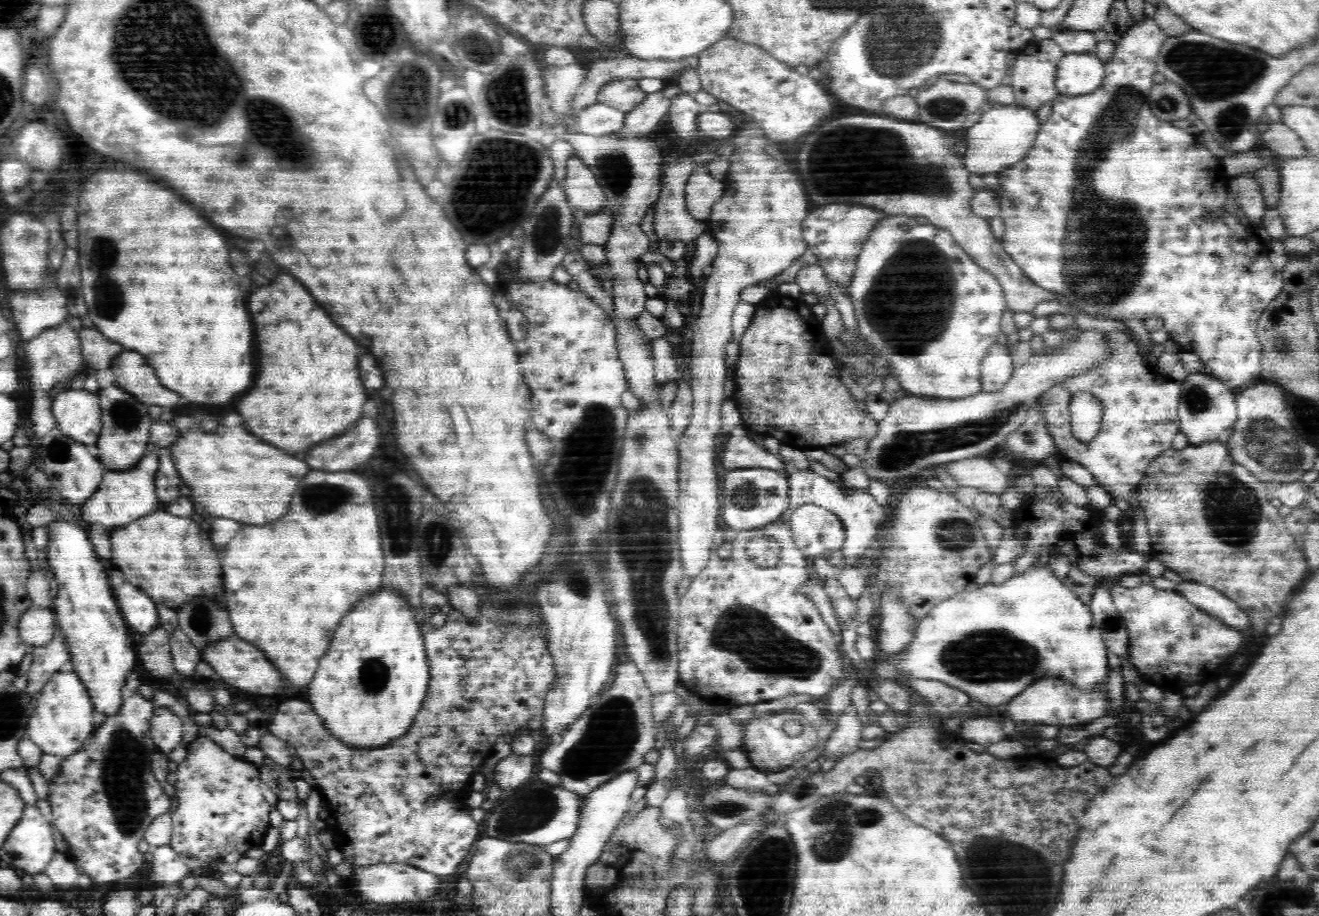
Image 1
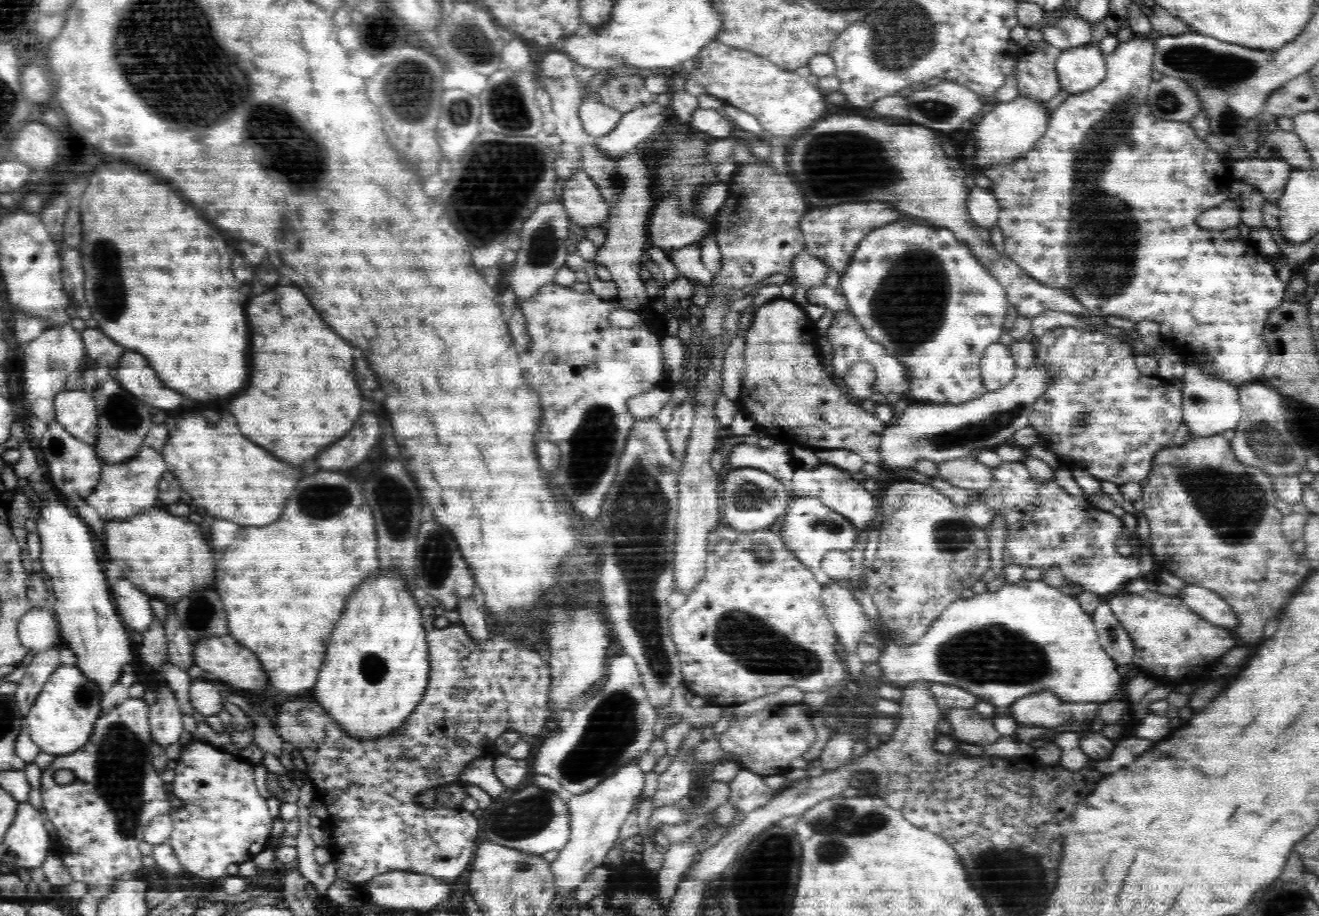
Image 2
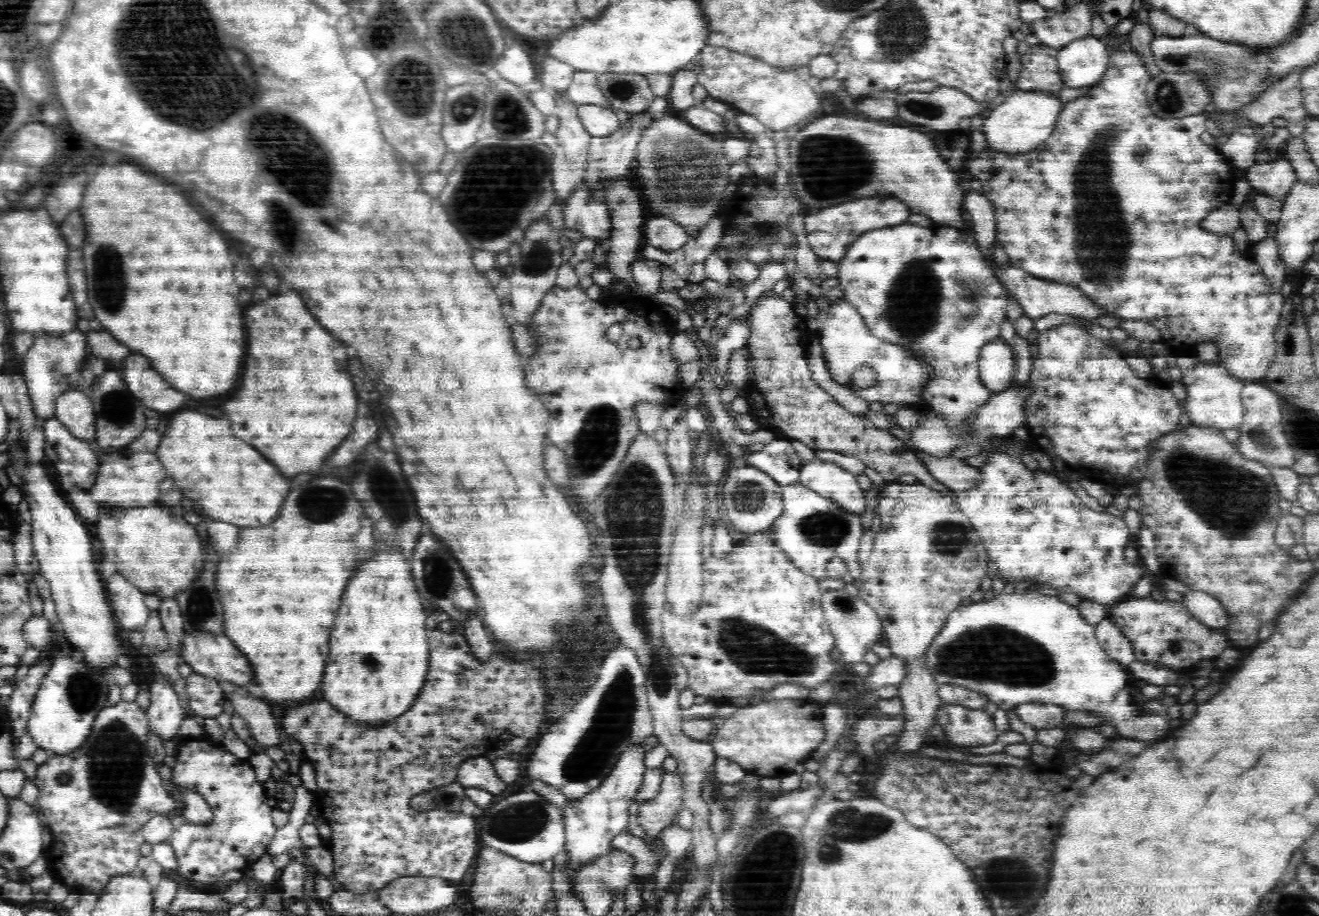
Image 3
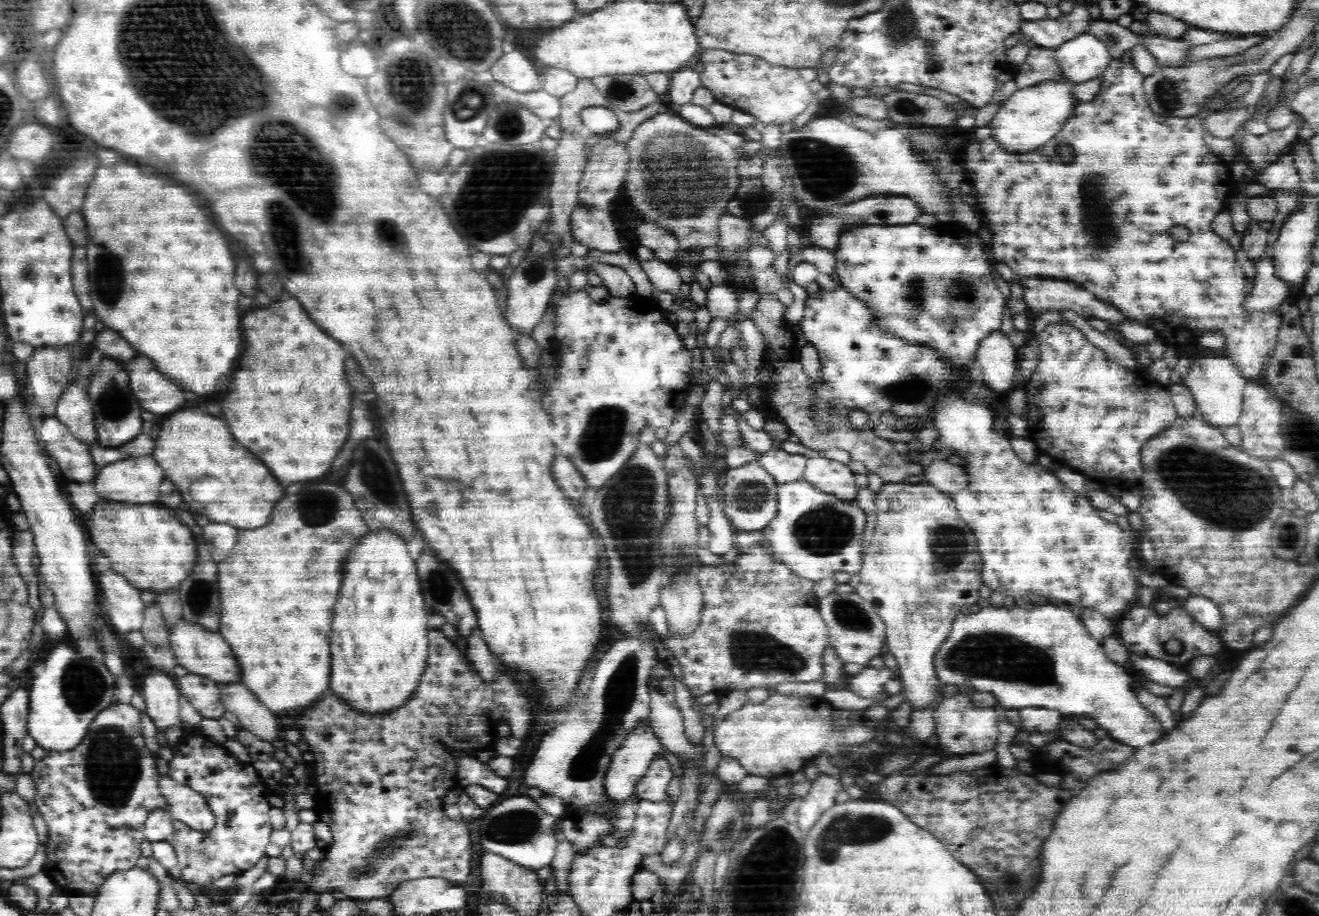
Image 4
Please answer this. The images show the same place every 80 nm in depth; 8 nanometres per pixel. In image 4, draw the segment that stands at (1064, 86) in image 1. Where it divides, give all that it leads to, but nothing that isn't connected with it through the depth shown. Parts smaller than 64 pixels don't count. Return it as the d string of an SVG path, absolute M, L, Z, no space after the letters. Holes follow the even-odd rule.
M1088 32L1067 40L1054 50L1064 78L1074 84L1100 78L1111 62L1108 46Z

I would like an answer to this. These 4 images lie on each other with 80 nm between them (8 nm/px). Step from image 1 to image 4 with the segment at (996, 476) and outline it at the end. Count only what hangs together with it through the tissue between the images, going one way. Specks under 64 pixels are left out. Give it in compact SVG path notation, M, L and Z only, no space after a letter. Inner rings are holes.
M946 459L934 460L924 469L924 482L941 492L955 495L968 486L968 470Z

